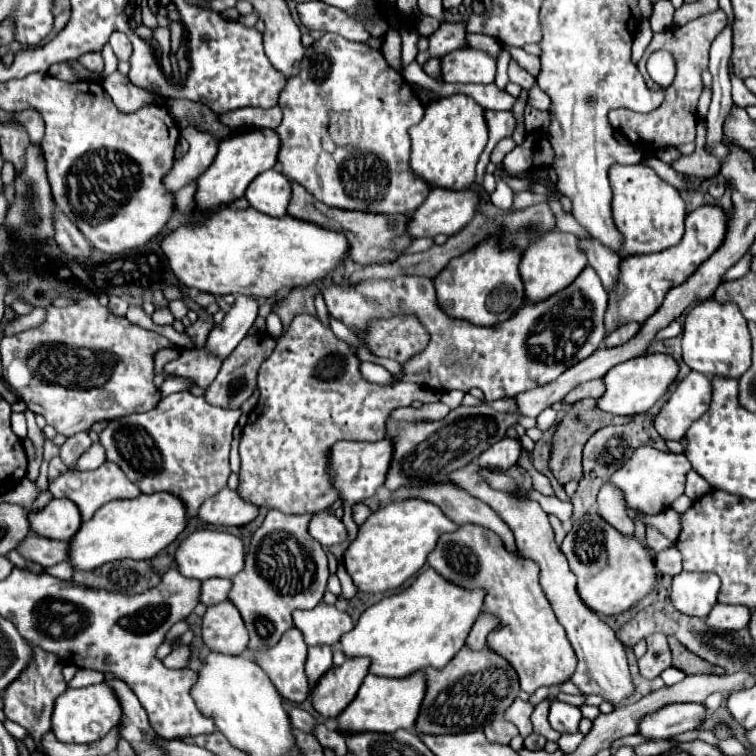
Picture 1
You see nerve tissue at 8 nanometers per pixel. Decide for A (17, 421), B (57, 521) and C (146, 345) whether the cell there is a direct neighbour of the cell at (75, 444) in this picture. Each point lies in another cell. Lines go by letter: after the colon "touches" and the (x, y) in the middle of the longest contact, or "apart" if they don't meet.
A: apart
B: apart
C: touches (76, 433)

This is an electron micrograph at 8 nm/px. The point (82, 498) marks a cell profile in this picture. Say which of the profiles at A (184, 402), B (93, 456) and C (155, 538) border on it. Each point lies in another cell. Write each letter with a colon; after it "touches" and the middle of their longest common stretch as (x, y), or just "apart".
A: touches (125, 473)
B: touches (88, 470)
C: touches (109, 502)

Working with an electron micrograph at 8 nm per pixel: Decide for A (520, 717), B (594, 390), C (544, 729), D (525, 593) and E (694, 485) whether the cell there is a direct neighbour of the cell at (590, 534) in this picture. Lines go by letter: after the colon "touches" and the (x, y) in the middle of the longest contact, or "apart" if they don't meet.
A: apart
B: apart
C: apart
D: apart
E: apart

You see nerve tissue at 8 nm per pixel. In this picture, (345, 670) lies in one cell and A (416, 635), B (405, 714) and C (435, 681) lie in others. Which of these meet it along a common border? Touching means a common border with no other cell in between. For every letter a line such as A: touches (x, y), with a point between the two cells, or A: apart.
A: touches (362, 656)
B: touches (354, 697)
C: apart

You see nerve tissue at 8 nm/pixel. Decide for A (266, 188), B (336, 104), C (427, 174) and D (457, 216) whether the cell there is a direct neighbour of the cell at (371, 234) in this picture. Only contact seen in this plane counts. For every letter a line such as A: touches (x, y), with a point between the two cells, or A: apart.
A: touches (290, 198)
B: touches (341, 208)
C: apart
D: touches (406, 227)

